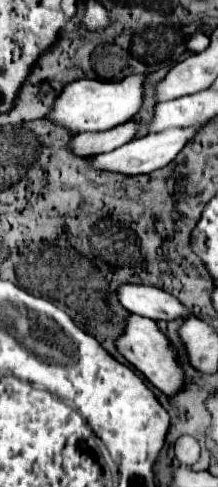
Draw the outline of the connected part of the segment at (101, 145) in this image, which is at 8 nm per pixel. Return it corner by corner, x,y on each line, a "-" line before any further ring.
128,121
128,123
112,127
108,131
80,133
80,135
70,139
68,151
78,155
78,157
90,157
90,155
98,155
98,153
108,153
108,151
128,143
130,139
134,139
138,129
140,129
140,123

